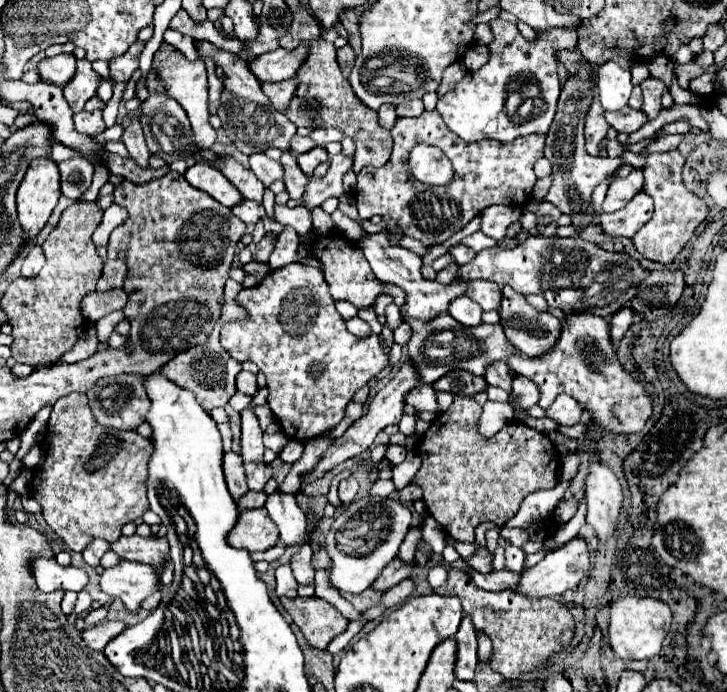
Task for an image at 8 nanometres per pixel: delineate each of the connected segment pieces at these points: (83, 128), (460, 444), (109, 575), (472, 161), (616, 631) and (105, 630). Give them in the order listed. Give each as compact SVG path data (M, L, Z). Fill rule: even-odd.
M95 109L95 111L89 111L89 113L81 111L81 113L73 115L73 121L75 121L75 129L83 135L97 135L105 129L101 109Z
M455 397L451 407L443 413L439 413L431 427L425 431L423 441L417 447L417 453L423 459L423 465L419 473L413 477L413 483L417 483L423 489L423 501L429 511L429 515L447 531L457 541L465 543L475 543L477 553L466 561L475 571L489 573L492 571L492 557L486 547L481 547L475 540L475 527L481 521L493 521L495 525L505 525L507 519L511 519L517 511L521 501L539 489L553 489L559 483L559 453L553 447L549 437L545 433L539 433L525 423L511 421L507 423L497 435L493 437L483 437L479 433L479 417L481 417L481 405L473 401L473 397Z
M121 561L113 569L105 569L99 585L105 593L119 597L131 613L137 613L149 595L163 589L157 569L137 561Z
M435 109L413 119L397 119L390 131L395 144L391 161L383 167L365 167L357 173L357 209L363 219L389 215L405 235L419 239L423 245L439 245L453 237L485 207L497 203L523 205L531 199L531 189L537 181L533 165L543 157L545 135L525 135L511 143L494 139L469 143L447 129L443 117ZM418 143L435 143L451 161L455 161L455 179L449 185L421 185L413 173L409 173L407 155Z
M623 597L611 605L611 621L609 621L609 643L617 657L627 659L651 659L655 657L671 627L671 607L653 597Z
M101 621L99 625L95 625L95 627L91 627L91 629L85 629L81 635L83 635L83 641L91 647L91 649L95 649L95 651L103 651L105 649L105 645L113 639L113 637L117 637L119 633L123 633L125 631L125 623L121 623L121 621Z

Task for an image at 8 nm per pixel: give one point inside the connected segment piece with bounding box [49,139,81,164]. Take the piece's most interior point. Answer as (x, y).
(59, 153)

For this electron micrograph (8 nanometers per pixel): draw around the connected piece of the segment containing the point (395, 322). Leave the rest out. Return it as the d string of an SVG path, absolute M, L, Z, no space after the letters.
M394 303L390 304L386 308L385 316L387 324L393 330L395 330L403 322L403 319L400 316L399 307Z

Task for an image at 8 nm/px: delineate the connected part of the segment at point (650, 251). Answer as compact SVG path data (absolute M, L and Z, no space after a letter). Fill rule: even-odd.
M667 151L667 153L651 153L647 157L647 165L643 167L643 173L645 173L643 189L653 197L655 213L651 221L647 221L635 233L633 243L643 257L665 263L665 265L675 259L675 255L683 249L683 245L693 237L693 231L697 229L697 225L707 217L705 202L683 187L683 181L681 181L683 163L685 159L681 157L679 151Z

